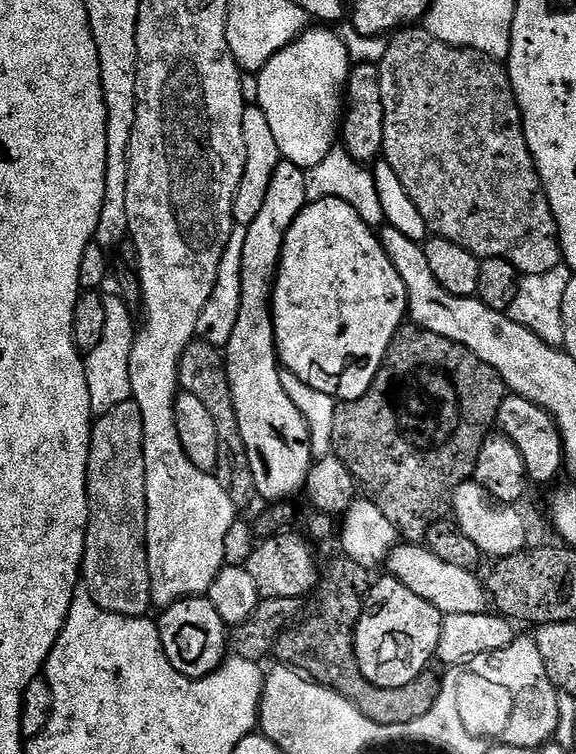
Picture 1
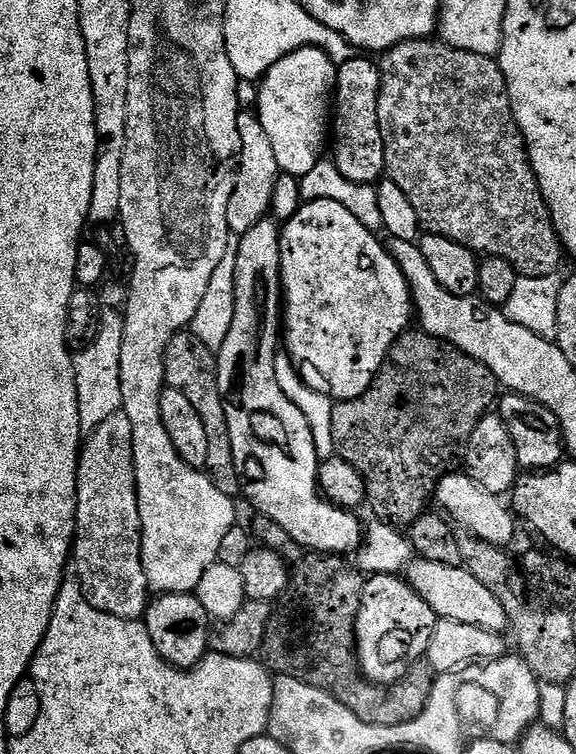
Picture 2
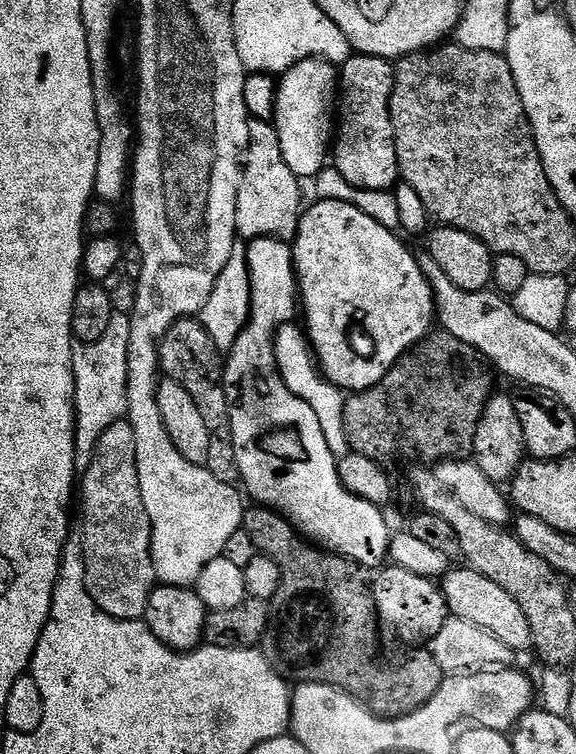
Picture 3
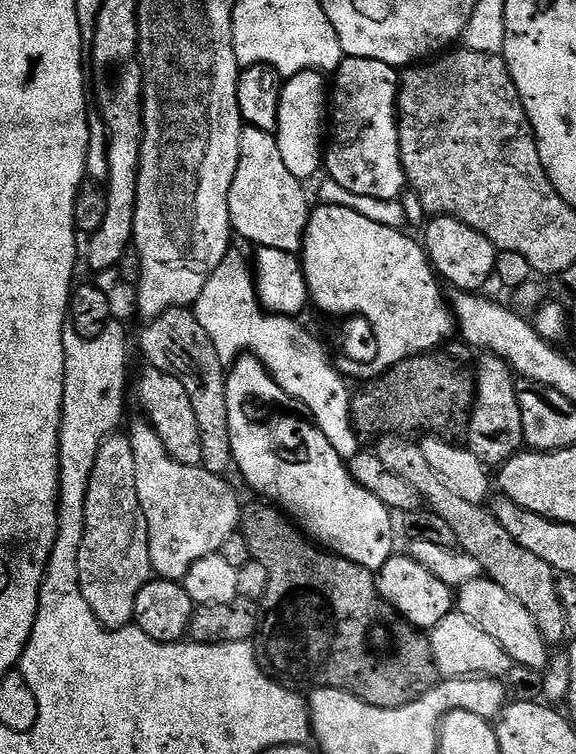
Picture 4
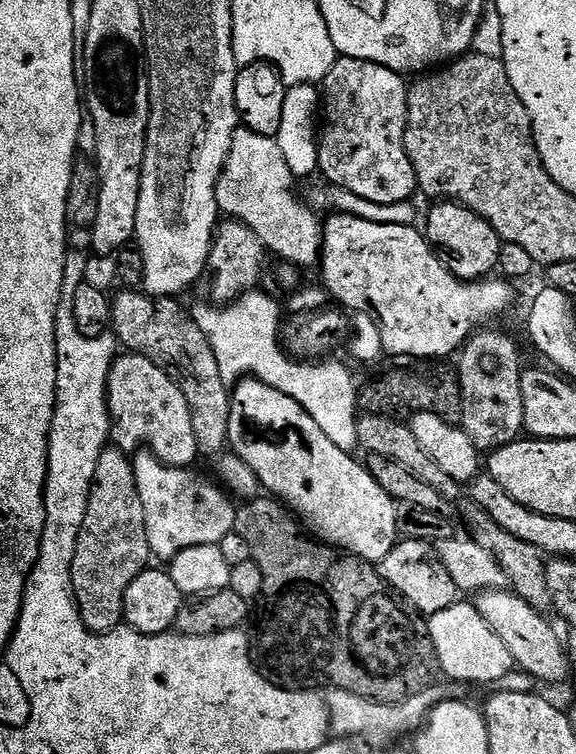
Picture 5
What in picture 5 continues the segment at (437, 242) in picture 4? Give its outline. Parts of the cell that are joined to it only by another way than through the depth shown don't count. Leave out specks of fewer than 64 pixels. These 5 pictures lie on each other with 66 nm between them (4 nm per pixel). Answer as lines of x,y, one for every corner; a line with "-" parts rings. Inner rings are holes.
436,202
431,206
433,208
428,212
426,235
446,270
465,282
491,277
497,271
502,245
494,226
490,226
486,218
474,214
474,210
455,202

